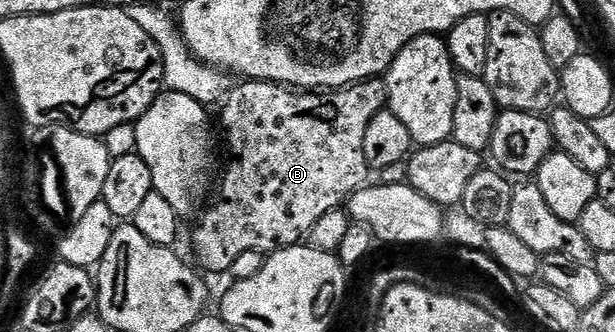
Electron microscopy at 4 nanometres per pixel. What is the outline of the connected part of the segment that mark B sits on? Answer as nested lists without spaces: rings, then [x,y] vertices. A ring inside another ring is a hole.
[[[372,77],[369,81],[360,81],[342,89],[328,91],[298,91],[288,85],[276,85],[274,81],[248,79],[234,84],[219,109],[221,110],[221,129],[225,132],[225,149],[229,152],[229,166],[225,169],[225,186],[221,189],[221,198],[209,210],[206,208],[200,214],[201,222],[193,229],[193,249],[197,252],[198,259],[201,260],[200,268],[206,274],[222,273],[225,275],[235,263],[235,259],[243,255],[243,251],[263,251],[268,255],[274,253],[276,249],[286,249],[292,245],[302,244],[315,227],[315,223],[319,223],[319,219],[327,215],[327,211],[342,208],[349,198],[358,193],[360,189],[364,189],[370,180],[371,170],[367,163],[367,155],[363,155],[363,139],[367,136],[367,127],[371,119],[375,119],[375,115],[379,115],[379,111],[383,111],[388,104],[387,87],[381,77]]]

